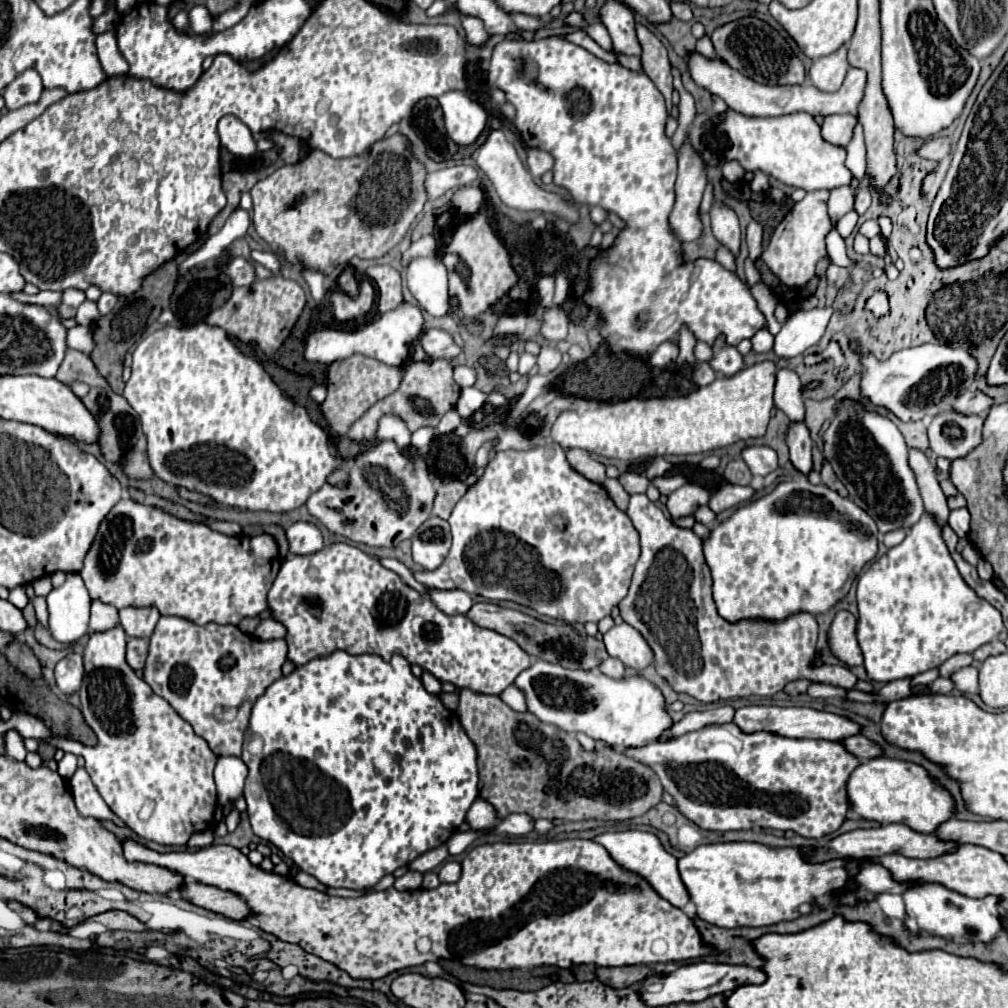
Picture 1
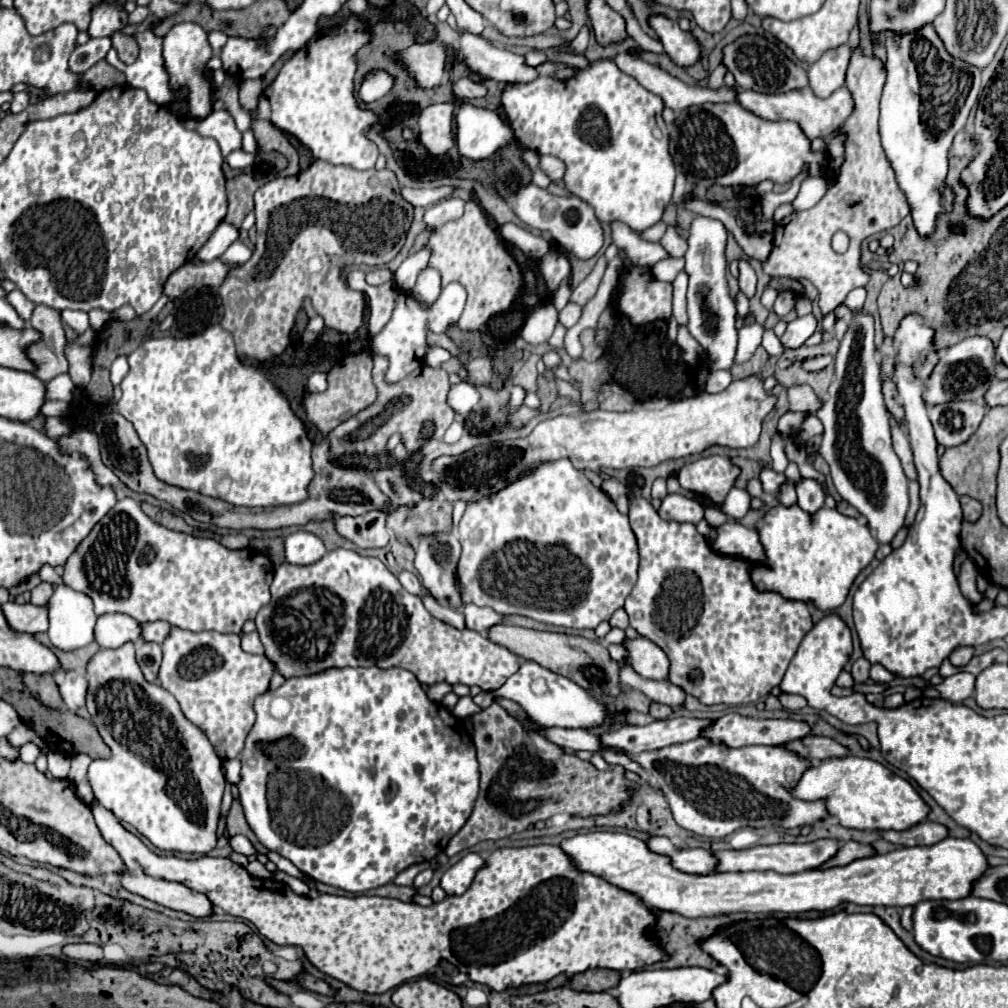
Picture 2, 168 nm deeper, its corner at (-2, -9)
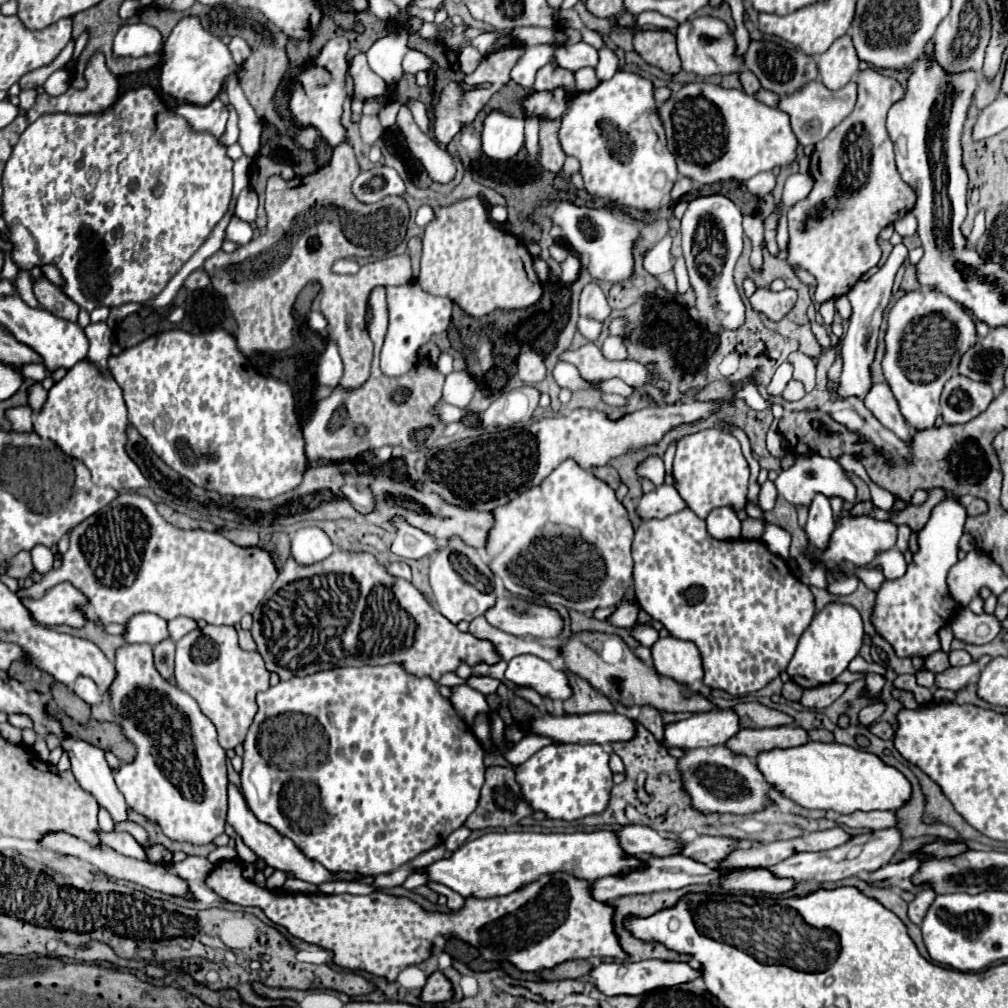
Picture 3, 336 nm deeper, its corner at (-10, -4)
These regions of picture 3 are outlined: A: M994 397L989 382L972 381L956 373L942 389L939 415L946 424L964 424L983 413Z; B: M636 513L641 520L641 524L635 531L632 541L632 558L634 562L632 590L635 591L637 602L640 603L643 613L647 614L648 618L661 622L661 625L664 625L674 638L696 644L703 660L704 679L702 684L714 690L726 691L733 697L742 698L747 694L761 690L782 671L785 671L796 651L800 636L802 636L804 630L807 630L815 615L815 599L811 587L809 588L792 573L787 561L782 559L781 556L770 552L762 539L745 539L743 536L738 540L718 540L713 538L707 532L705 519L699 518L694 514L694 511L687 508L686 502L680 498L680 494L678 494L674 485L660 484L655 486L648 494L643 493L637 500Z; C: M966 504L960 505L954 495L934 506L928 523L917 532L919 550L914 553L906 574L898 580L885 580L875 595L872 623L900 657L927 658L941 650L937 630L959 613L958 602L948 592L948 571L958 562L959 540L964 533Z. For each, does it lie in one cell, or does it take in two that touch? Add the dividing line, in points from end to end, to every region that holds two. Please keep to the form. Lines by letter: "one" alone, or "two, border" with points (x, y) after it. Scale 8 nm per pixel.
A: one
B: two, border (686, 507), (665, 517), (643, 519), (641, 521)
C: one

